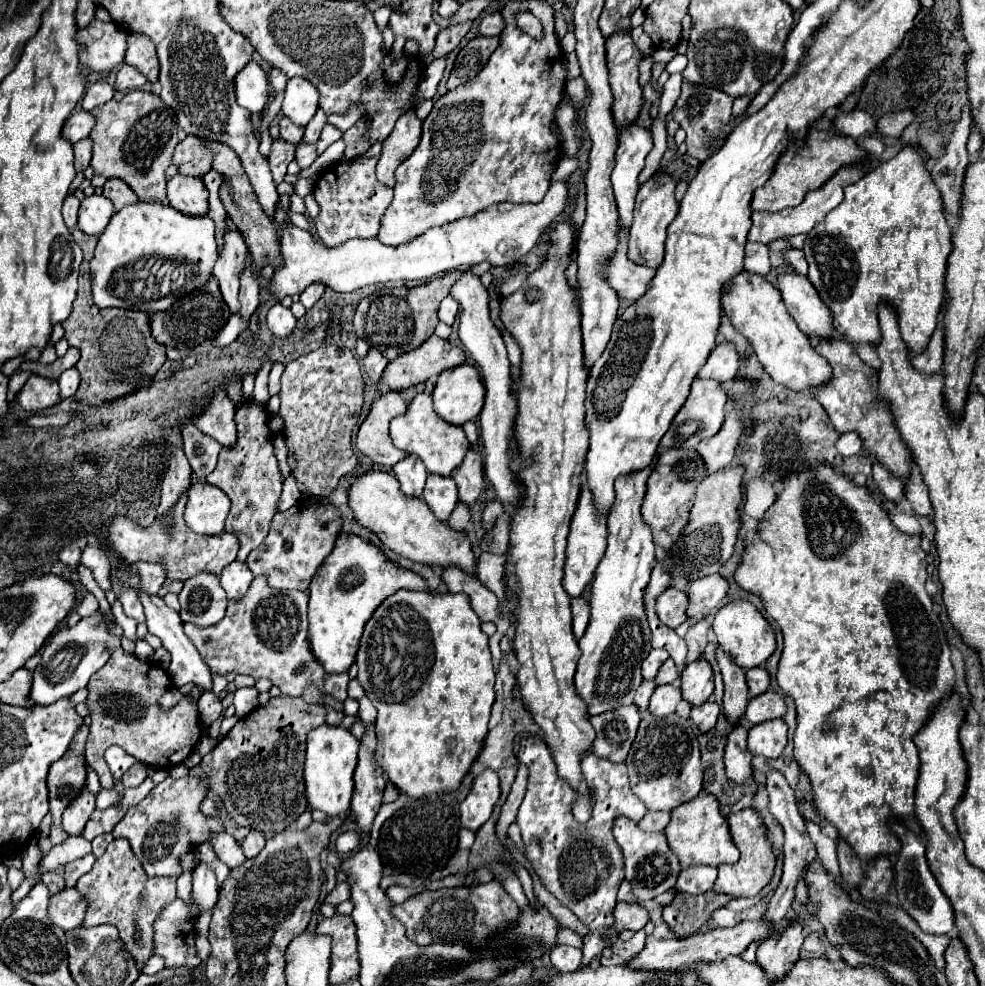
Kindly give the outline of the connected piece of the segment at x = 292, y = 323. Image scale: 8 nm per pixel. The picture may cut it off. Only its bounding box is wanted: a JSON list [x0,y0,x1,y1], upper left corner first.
[266,303,296,337]

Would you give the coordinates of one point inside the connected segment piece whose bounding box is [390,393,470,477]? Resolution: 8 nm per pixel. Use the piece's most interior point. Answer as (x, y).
(441, 446)

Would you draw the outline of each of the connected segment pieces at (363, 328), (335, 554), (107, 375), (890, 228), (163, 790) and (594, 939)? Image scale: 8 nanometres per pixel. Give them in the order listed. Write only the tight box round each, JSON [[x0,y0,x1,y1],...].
[[354,271,460,359],[308,533,426,673],[62,227,166,405],[804,145,952,353],[112,777,222,877],[516,737,646,969]]

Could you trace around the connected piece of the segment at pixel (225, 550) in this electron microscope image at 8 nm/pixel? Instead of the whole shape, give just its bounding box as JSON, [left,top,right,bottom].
[108,493,238,579]

